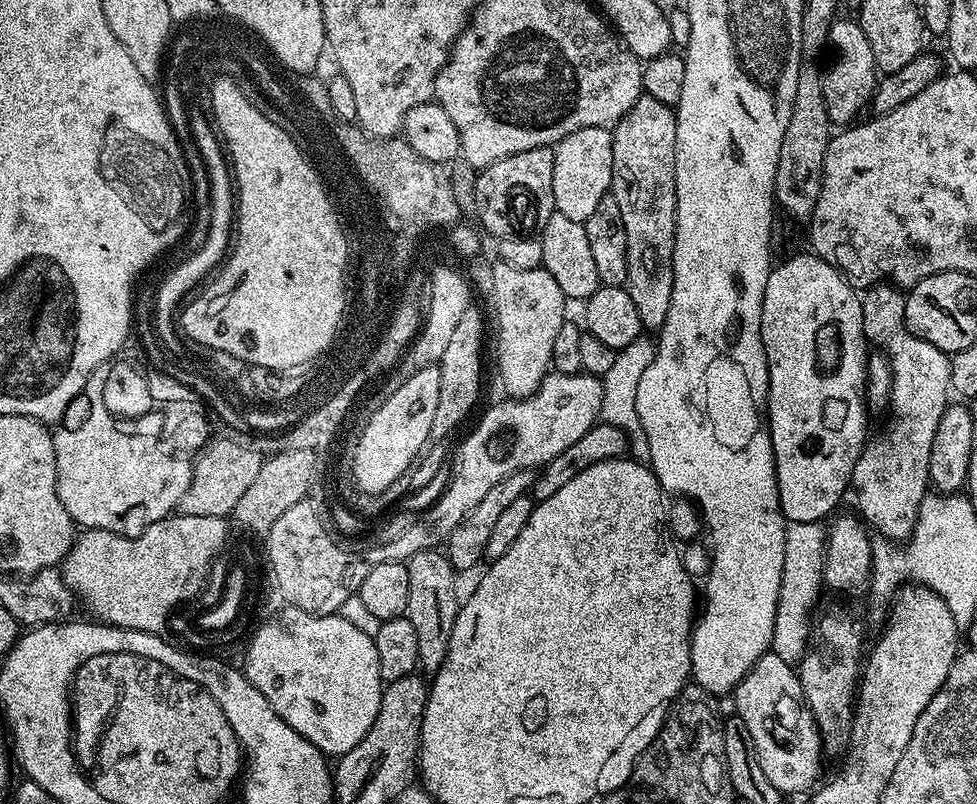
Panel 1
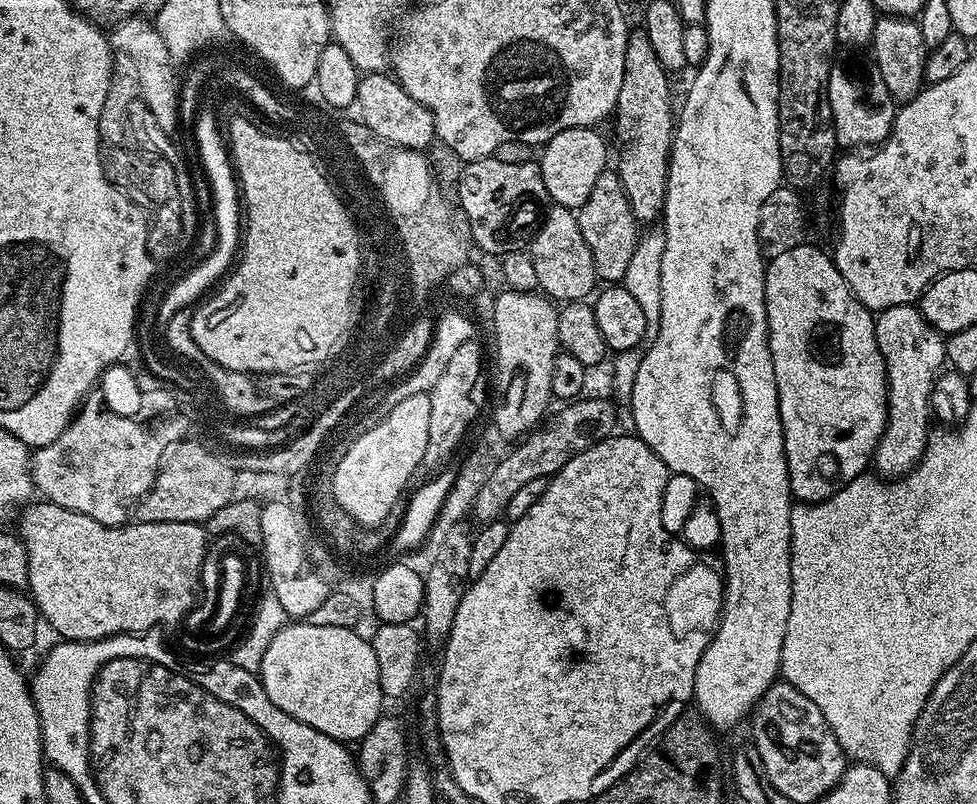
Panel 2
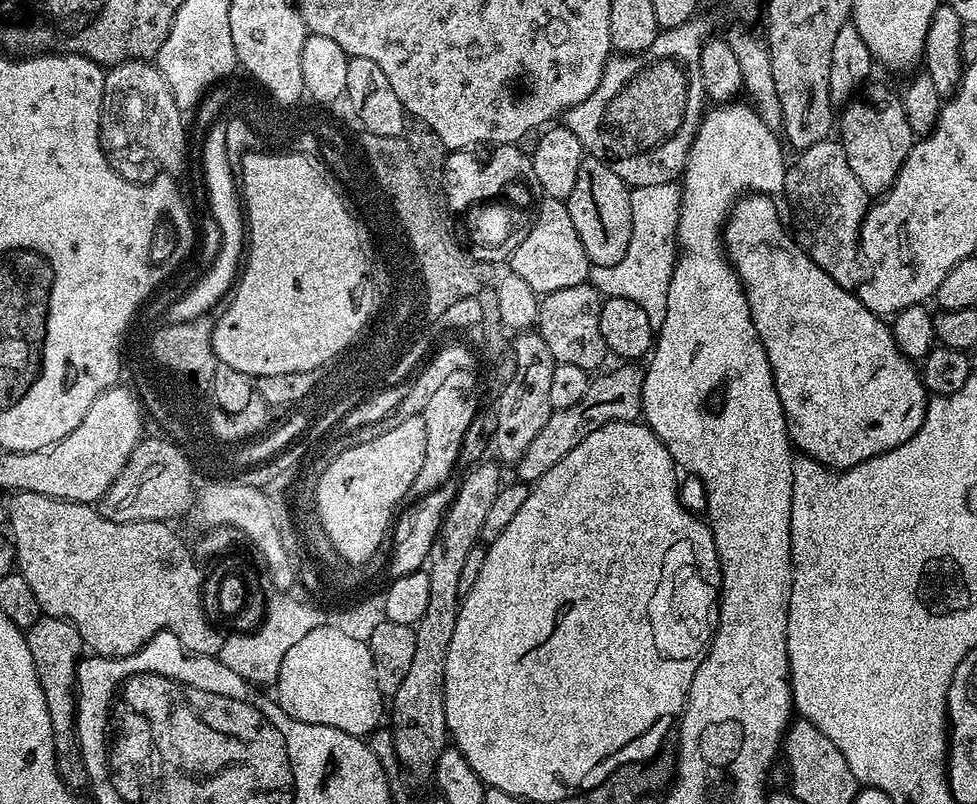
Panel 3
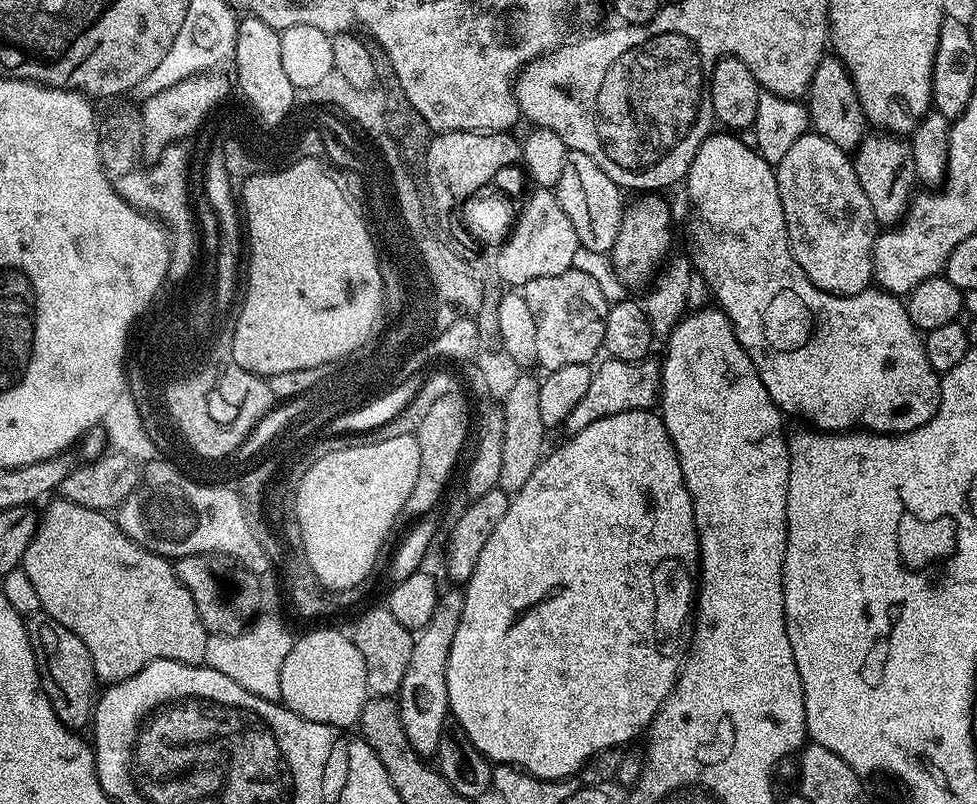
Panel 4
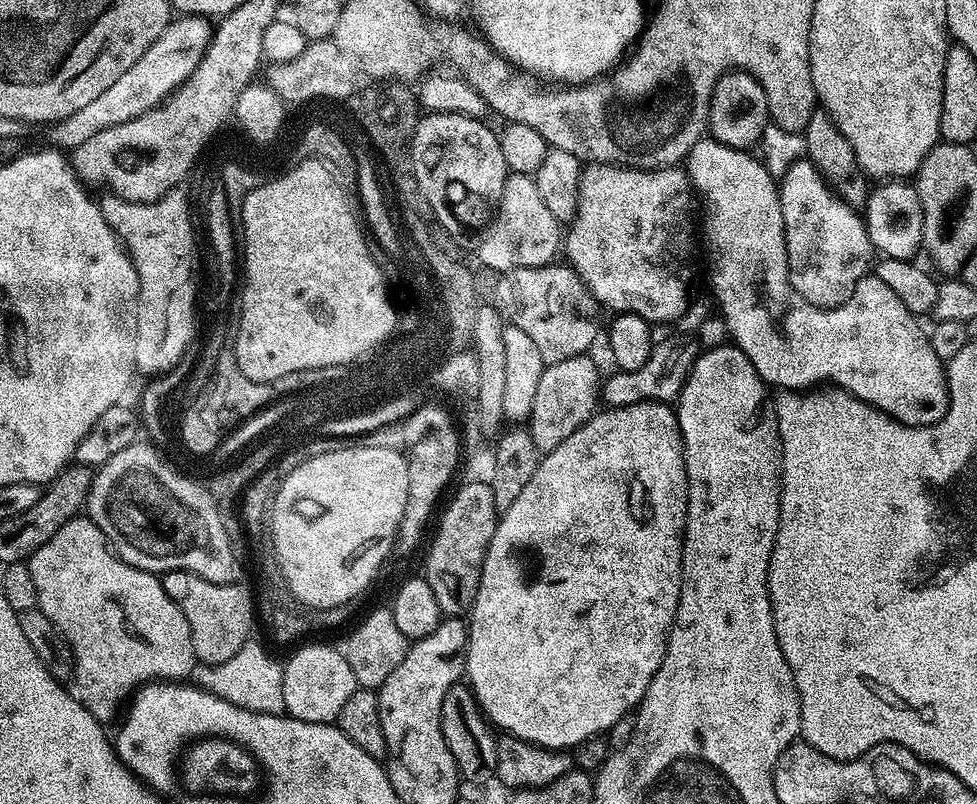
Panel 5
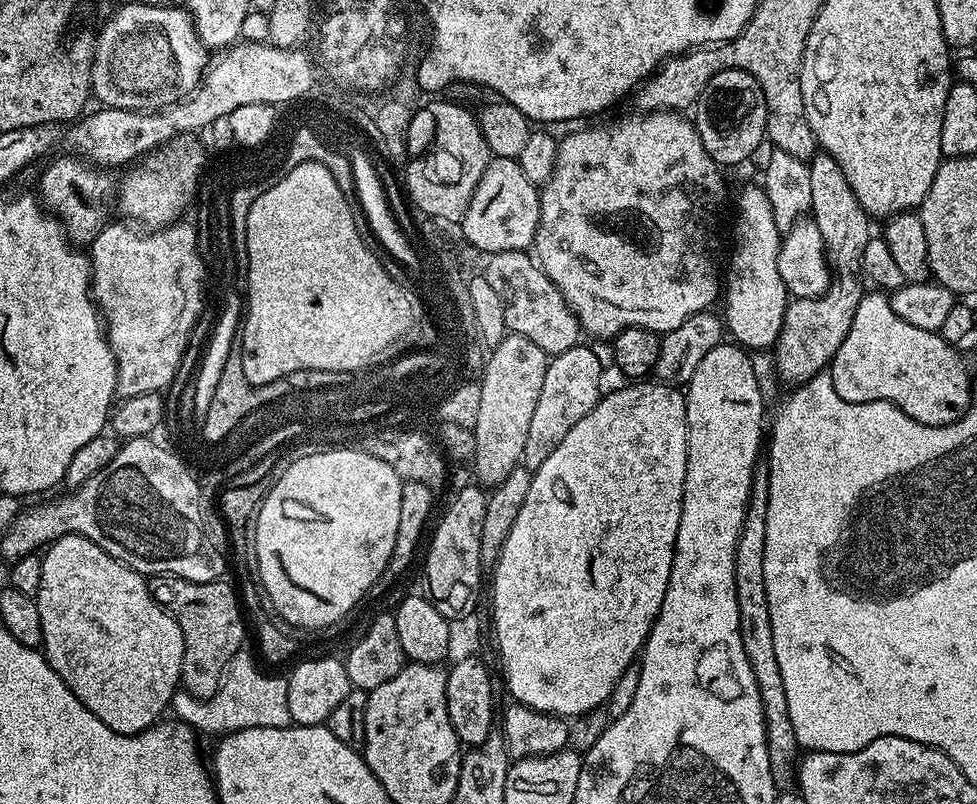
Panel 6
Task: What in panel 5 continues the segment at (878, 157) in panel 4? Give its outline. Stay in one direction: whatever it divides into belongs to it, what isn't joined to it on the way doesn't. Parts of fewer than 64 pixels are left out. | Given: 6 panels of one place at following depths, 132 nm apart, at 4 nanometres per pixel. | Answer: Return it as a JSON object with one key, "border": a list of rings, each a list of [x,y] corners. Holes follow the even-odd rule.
{"border":[[[888,178],[877,184],[869,191],[862,209],[872,246],[881,257],[912,260],[924,247],[924,211],[916,185],[904,178]]]}

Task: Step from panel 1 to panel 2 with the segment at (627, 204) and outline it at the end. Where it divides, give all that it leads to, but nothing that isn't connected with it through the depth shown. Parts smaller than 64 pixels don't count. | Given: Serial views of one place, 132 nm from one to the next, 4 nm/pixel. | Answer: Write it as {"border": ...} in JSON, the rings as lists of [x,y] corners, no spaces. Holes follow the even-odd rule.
{"border":[[[643,31],[629,35],[626,46],[626,62],[622,90],[618,90],[618,102],[614,113],[616,140],[620,143],[620,168],[618,175],[622,190],[630,202],[634,218],[641,224],[659,221],[664,211],[664,199],[668,189],[668,161],[672,154],[674,108],[672,112],[672,88],[668,85],[670,73],[658,62],[654,46],[650,46]]]}

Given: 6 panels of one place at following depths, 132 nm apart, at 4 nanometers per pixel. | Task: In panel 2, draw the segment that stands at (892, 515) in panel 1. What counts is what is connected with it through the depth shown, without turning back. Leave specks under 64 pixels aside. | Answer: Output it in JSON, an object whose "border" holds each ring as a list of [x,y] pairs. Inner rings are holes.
{"border":[[[911,304],[890,306],[875,313],[874,319],[878,350],[884,359],[888,379],[888,421],[872,456],[872,464],[877,477],[899,478],[915,468],[928,444],[930,394],[946,364],[945,337],[928,325],[919,307]]]}

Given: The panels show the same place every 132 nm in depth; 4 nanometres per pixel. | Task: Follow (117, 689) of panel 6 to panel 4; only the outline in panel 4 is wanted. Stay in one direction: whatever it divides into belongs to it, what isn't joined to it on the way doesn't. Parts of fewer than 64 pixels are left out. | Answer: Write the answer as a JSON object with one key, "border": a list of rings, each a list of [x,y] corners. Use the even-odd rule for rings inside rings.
{"border":[[[59,498],[53,500],[53,504],[45,510],[44,516],[42,512],[39,517],[36,533],[26,550],[22,567],[26,574],[30,574],[30,582],[34,582],[34,590],[38,590],[38,602],[42,611],[50,618],[62,622],[62,626],[66,626],[66,630],[78,634],[78,638],[82,638],[82,646],[86,646],[86,650],[90,650],[90,658],[94,662],[97,681],[104,686],[117,684],[134,674],[138,674],[138,670],[142,670],[155,660],[177,660],[183,664],[204,664],[206,642],[210,633],[205,628],[202,618],[194,606],[194,598],[190,594],[190,590],[186,586],[182,586],[182,582],[176,577],[173,561],[169,560],[167,556],[159,556],[135,544],[120,529],[119,523],[109,513],[90,510],[86,506],[78,506],[69,500]]]}

